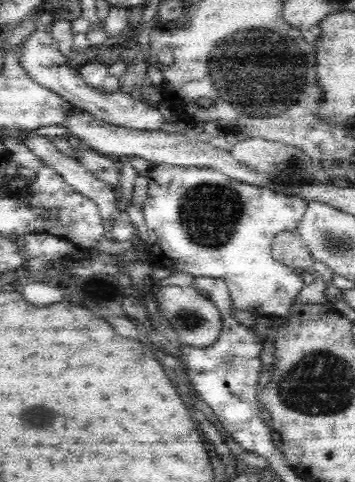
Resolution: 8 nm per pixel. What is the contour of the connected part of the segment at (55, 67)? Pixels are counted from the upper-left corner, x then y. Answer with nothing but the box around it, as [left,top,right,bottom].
[19,29,173,131]

